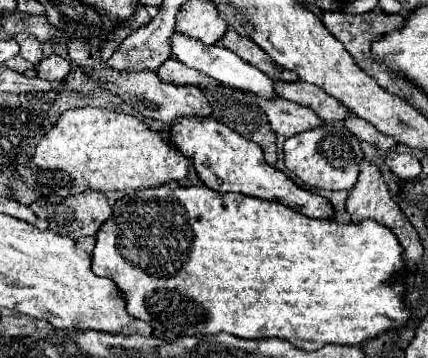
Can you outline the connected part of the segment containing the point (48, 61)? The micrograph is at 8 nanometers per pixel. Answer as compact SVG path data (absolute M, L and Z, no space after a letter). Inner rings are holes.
M49 55L49 57L41 59L41 63L35 67L35 71L37 71L39 79L57 81L57 79L63 79L71 71L71 65L61 55Z

